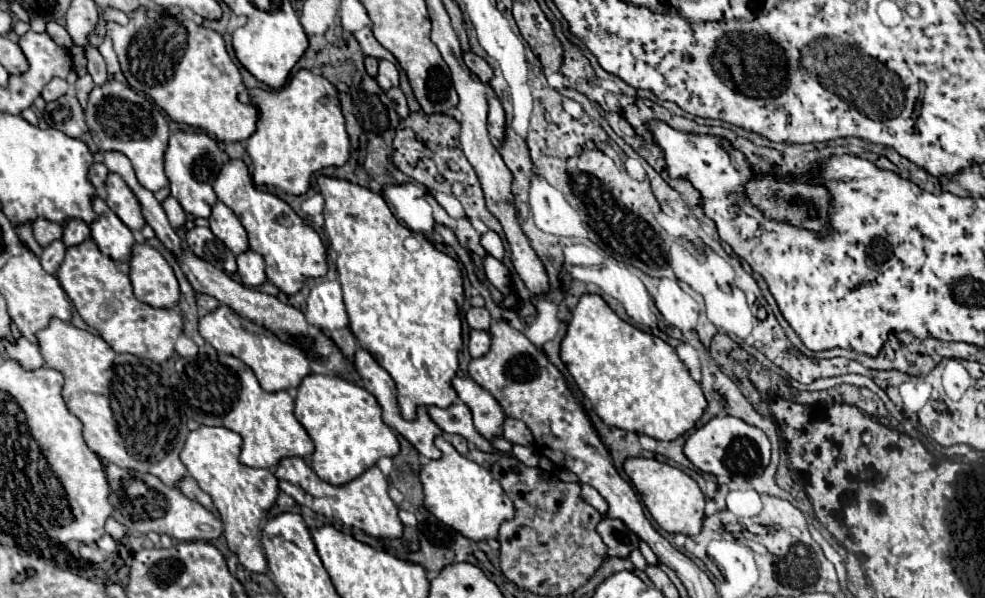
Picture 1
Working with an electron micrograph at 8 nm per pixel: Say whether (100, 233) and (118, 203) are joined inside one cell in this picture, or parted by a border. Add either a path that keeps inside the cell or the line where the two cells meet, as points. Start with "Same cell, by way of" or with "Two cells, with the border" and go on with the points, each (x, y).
Two cells, with the border (103, 197), (109, 209), (132, 232), (136, 233)

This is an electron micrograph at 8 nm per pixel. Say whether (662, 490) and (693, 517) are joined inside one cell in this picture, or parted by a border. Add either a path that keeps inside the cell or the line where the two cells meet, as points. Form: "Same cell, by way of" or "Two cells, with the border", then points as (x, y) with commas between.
Same cell, by way of (678, 505)

